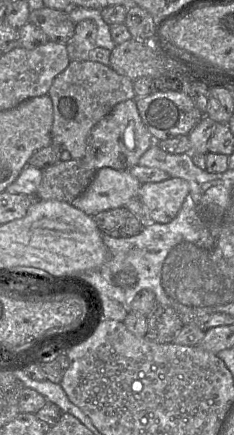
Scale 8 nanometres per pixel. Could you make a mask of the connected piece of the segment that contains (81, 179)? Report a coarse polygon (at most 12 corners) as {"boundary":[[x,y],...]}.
{"boundary":[[83,159],[42,170],[37,199],[71,203],[96,171]]}

